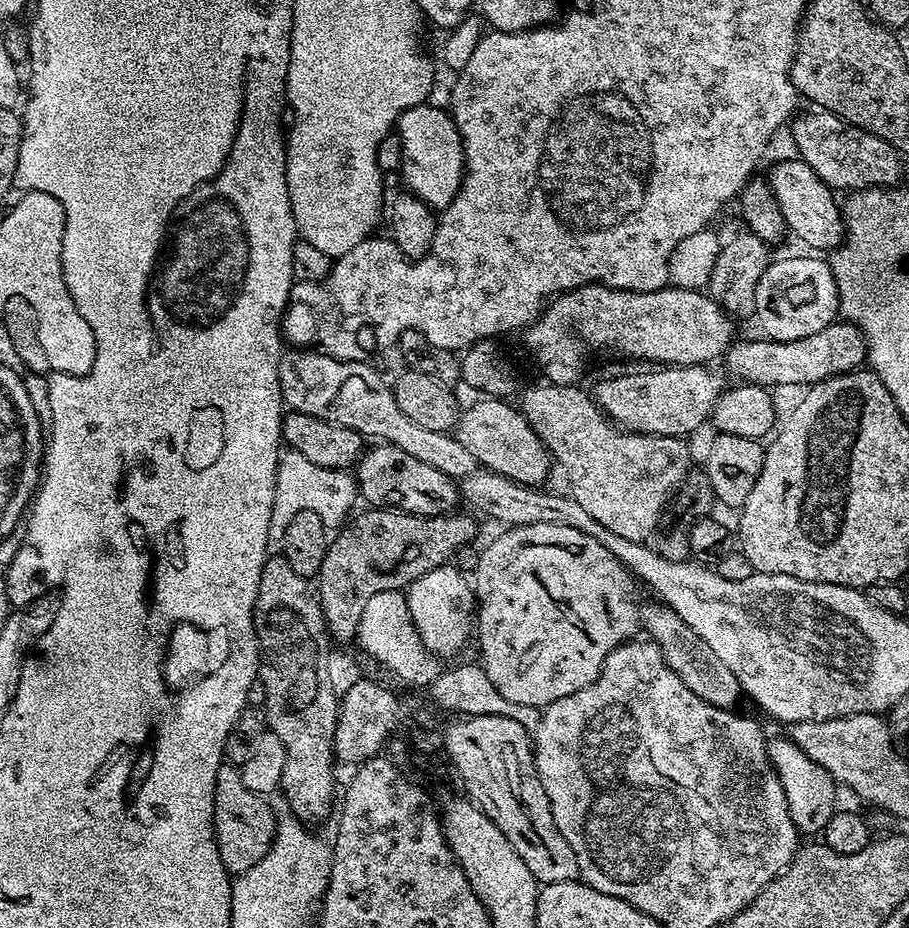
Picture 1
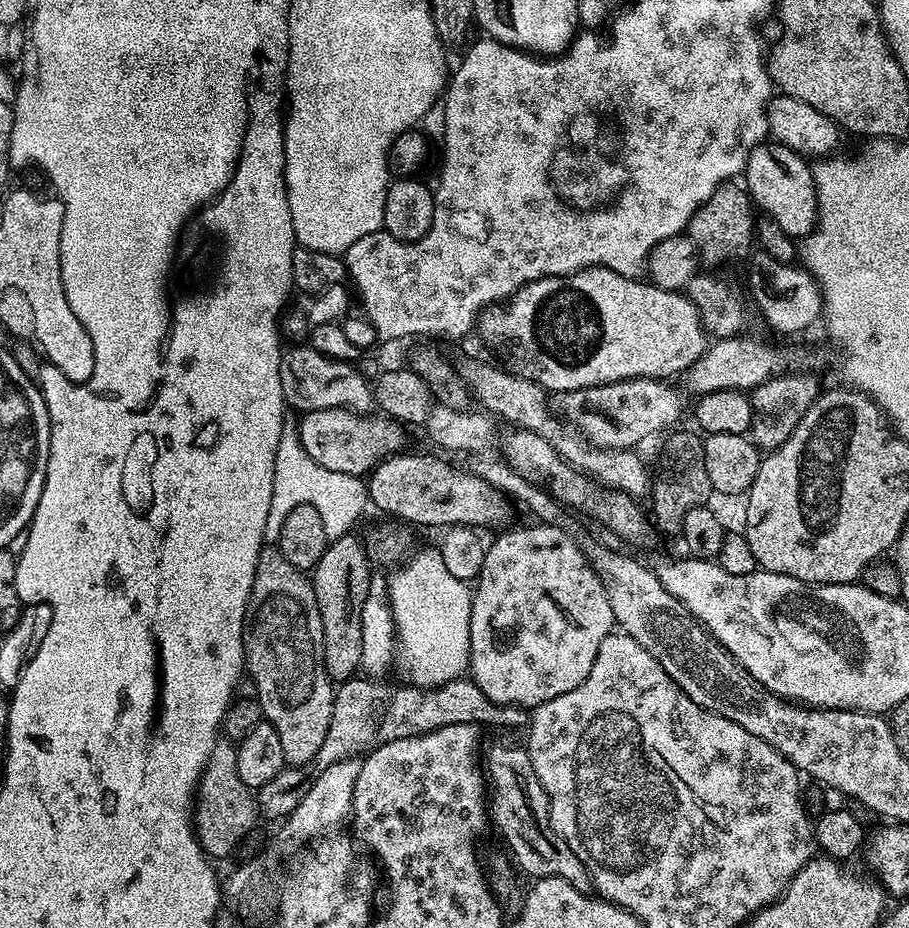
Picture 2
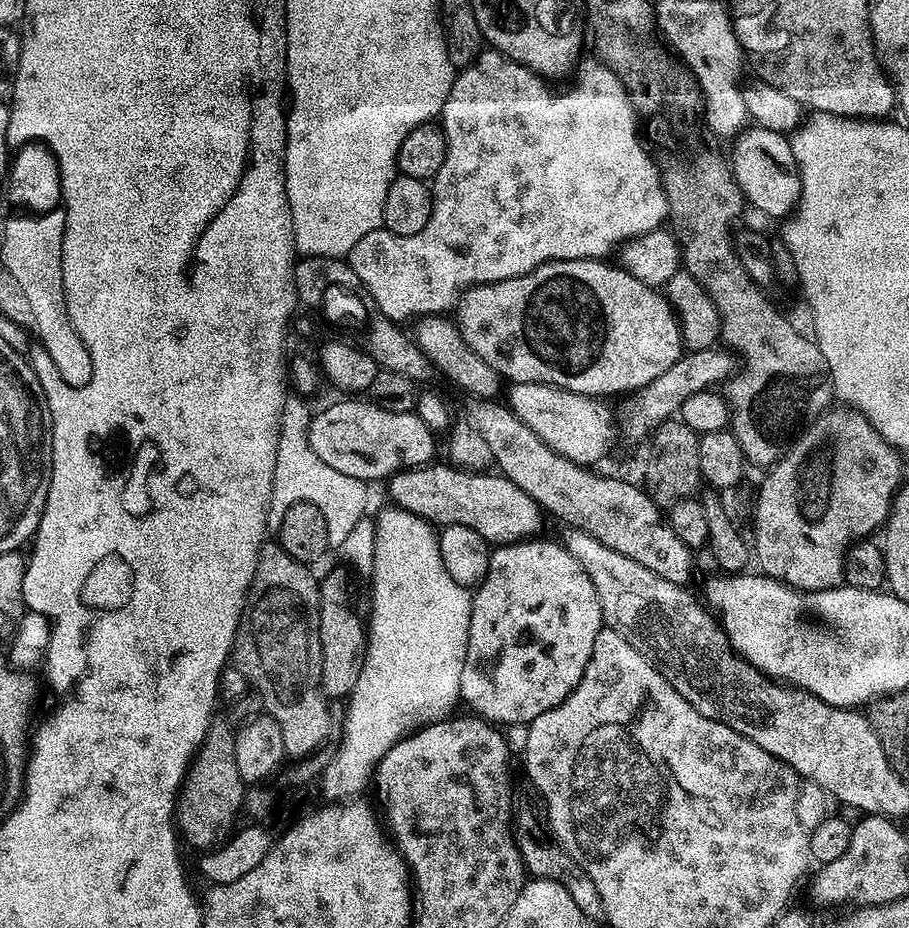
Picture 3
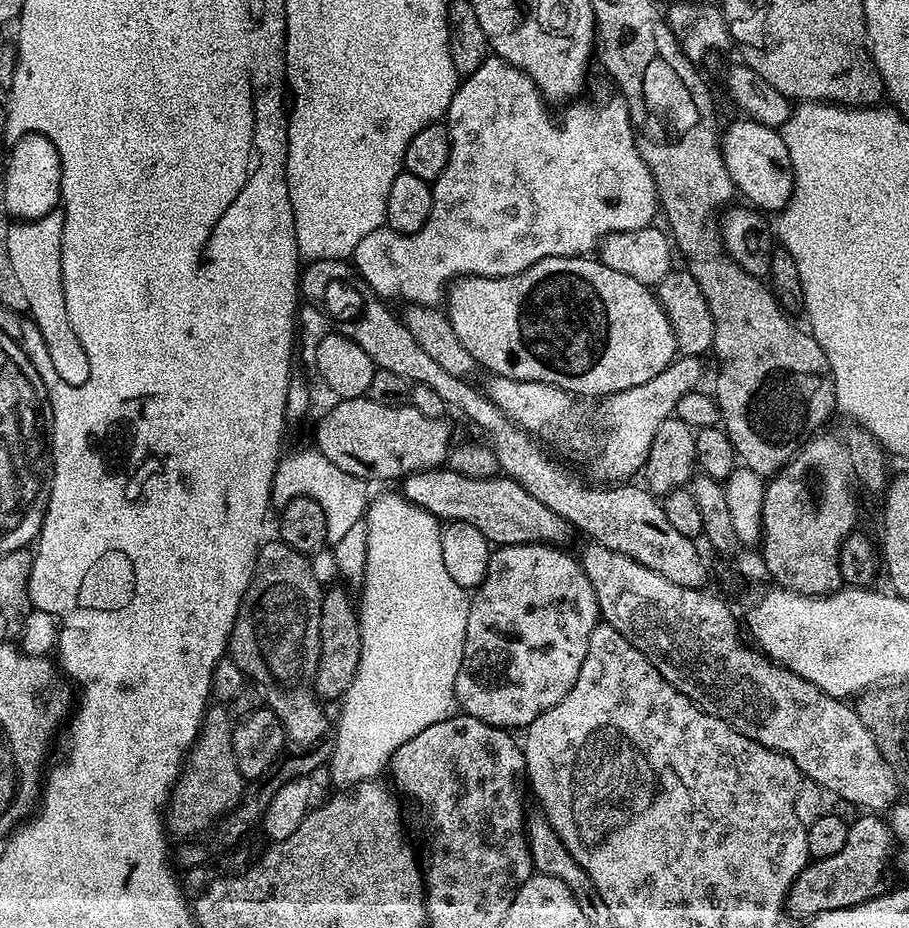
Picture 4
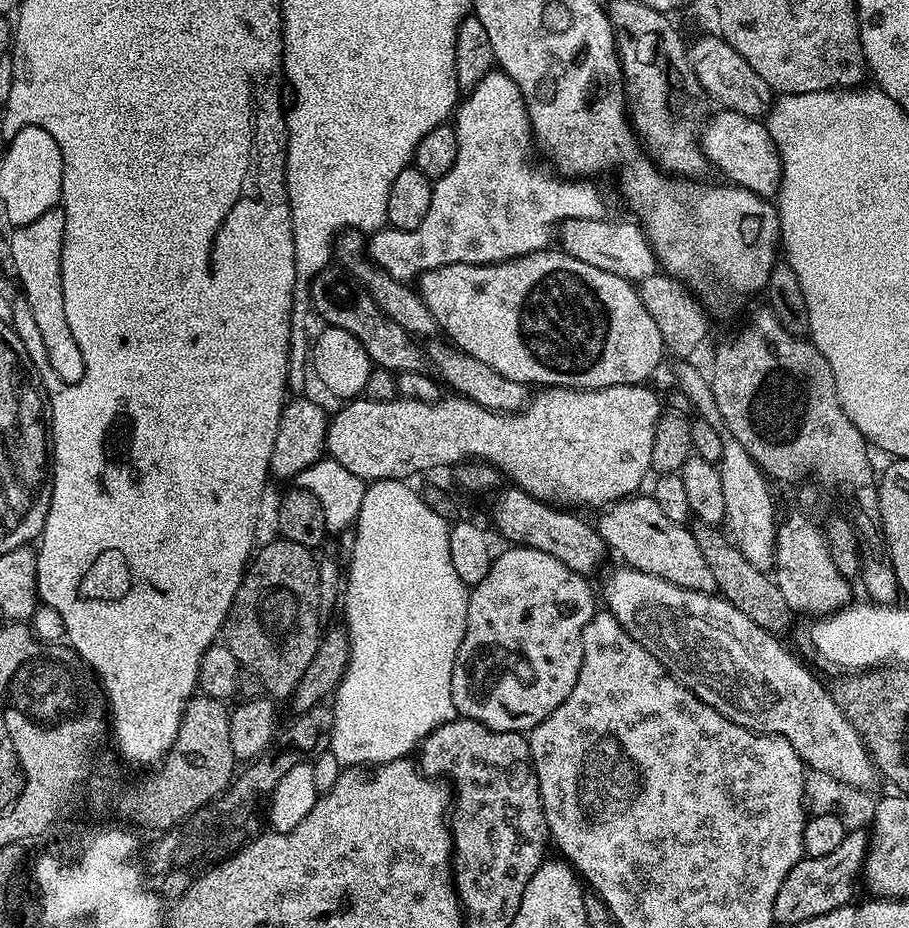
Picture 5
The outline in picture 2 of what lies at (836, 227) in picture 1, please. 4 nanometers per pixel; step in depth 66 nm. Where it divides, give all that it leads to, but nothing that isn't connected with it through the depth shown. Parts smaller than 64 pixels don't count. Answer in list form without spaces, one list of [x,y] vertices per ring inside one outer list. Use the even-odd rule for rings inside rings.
[[[765,142],[750,154],[742,173],[751,203],[761,208],[765,217],[771,217],[786,235],[803,238],[816,227],[816,187],[812,164],[785,144]]]

